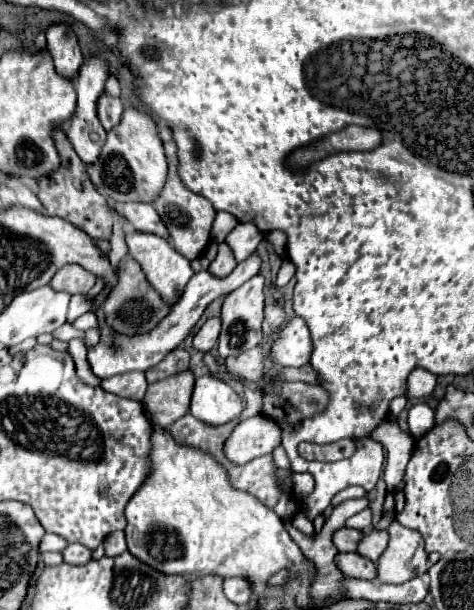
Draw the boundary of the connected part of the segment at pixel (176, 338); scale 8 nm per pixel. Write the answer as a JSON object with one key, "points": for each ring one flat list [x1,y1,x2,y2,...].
{"points":[[253,252,247,260,239,262,237,268,227,276,227,280,217,280,208,270,195,273,195,278,187,284,185,288,185,296,181,298,181,304,175,304,169,314,157,324,157,328,153,328,151,332,145,332,145,334,133,334,133,336,123,336,119,332,115,332,113,328,109,328,105,324,105,316,103,316,103,308,97,308,95,306,95,300,93,298,87,298,83,294,75,294,71,296,71,304,69,304,69,316,67,316,67,323,59,327,53,332,55,339,69,342,73,338,79,338,85,343,85,332,77,330,71,323,73,320,77,320,81,314,87,314,87,312,95,312,97,320,99,320,99,328,101,328,101,340,97,346,89,348,87,356,89,360,93,362,91,364,91,370,97,378,105,380,105,378,111,378,111,376,117,376,117,374,125,374,125,372,147,372,149,368,157,366,169,352,173,352,175,348,179,348,185,338,189,336,189,332,193,330,193,326,199,322,203,310,207,304,211,304,215,298,221,298,221,296,227,296,227,292,239,288,243,282,247,282,251,276,259,274,261,270,261,258,257,252]]}

